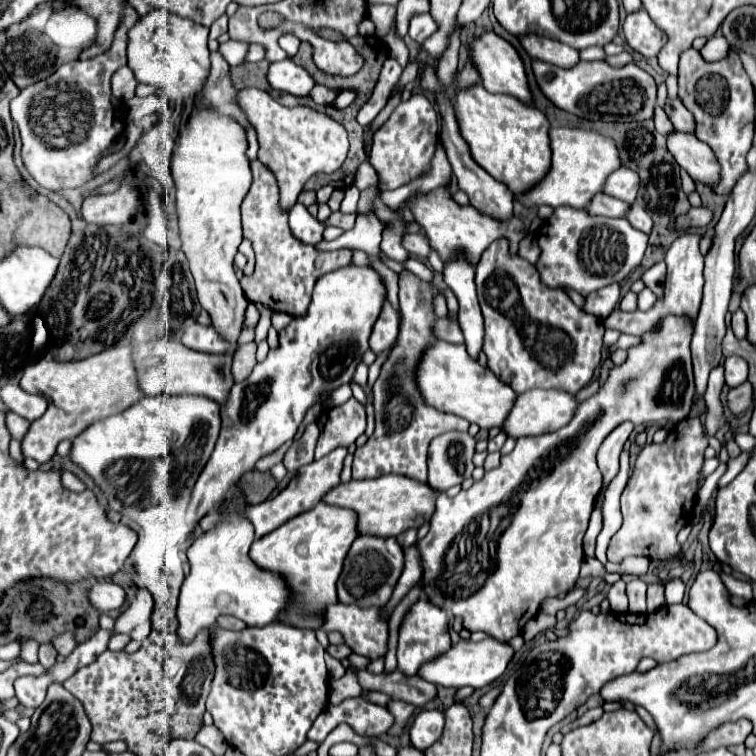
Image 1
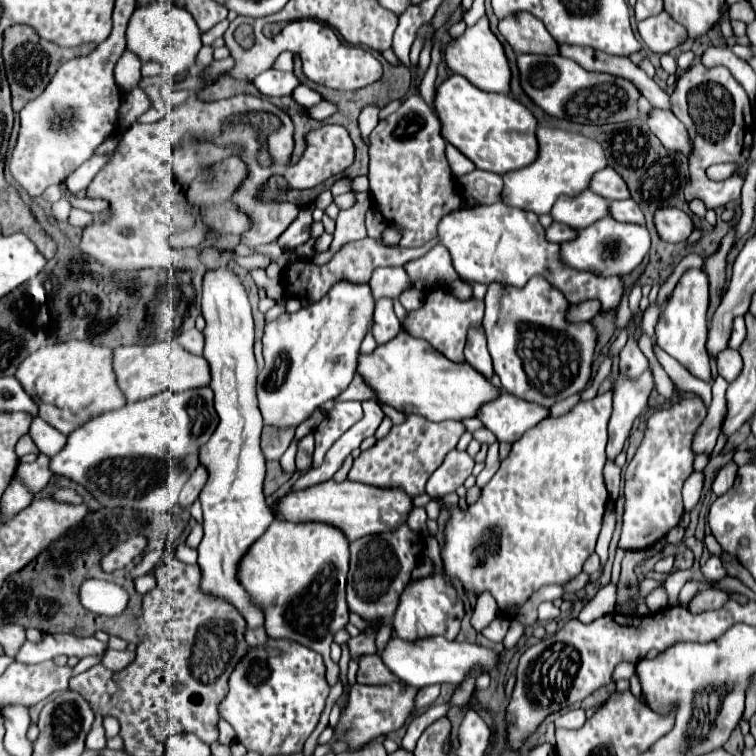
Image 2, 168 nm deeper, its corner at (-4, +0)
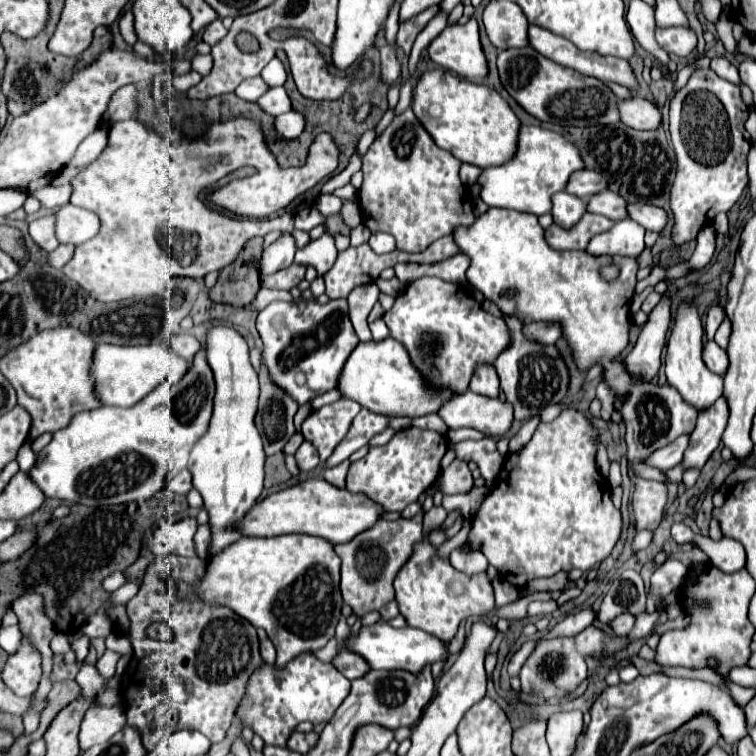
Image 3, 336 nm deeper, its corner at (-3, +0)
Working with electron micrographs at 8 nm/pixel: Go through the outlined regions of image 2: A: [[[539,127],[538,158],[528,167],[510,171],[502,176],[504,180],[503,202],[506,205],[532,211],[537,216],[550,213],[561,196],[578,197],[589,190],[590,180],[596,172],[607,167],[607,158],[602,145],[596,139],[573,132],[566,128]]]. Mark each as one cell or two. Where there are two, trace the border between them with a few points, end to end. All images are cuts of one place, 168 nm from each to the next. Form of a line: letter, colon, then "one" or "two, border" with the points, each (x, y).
A: one

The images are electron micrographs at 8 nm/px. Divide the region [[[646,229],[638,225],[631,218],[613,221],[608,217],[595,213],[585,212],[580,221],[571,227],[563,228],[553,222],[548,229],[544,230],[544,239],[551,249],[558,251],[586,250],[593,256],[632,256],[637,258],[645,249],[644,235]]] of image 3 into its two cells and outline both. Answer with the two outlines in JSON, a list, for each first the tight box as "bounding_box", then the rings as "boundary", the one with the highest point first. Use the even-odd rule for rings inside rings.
[{"bounding_box":[544,212,615,251],"boundary":[[[585,212],[580,221],[568,228],[560,227],[553,222],[553,225],[544,230],[544,239],[551,249],[558,251],[586,250],[593,236],[608,231],[615,222],[608,217]]]},{"bounding_box":[586,218,646,258],"boundary":[[[631,218],[620,219],[608,231],[593,236],[586,247],[586,252],[593,256],[632,256],[637,258],[645,249],[644,235],[646,229]]]}]

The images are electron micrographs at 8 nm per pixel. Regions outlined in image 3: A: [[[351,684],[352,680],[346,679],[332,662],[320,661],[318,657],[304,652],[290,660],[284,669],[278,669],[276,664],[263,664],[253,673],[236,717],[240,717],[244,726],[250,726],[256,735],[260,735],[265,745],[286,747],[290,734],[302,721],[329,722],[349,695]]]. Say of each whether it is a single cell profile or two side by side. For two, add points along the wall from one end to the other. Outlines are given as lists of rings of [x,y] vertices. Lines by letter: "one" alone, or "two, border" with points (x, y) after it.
A: one

